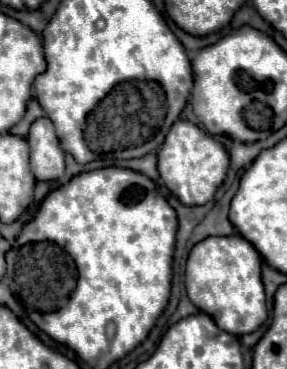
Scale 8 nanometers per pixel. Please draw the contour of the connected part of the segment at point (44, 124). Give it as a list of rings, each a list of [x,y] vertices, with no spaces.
[[[40,117],[32,123],[28,145],[32,151],[30,167],[38,181],[50,181],[64,175],[64,151],[48,117]]]

